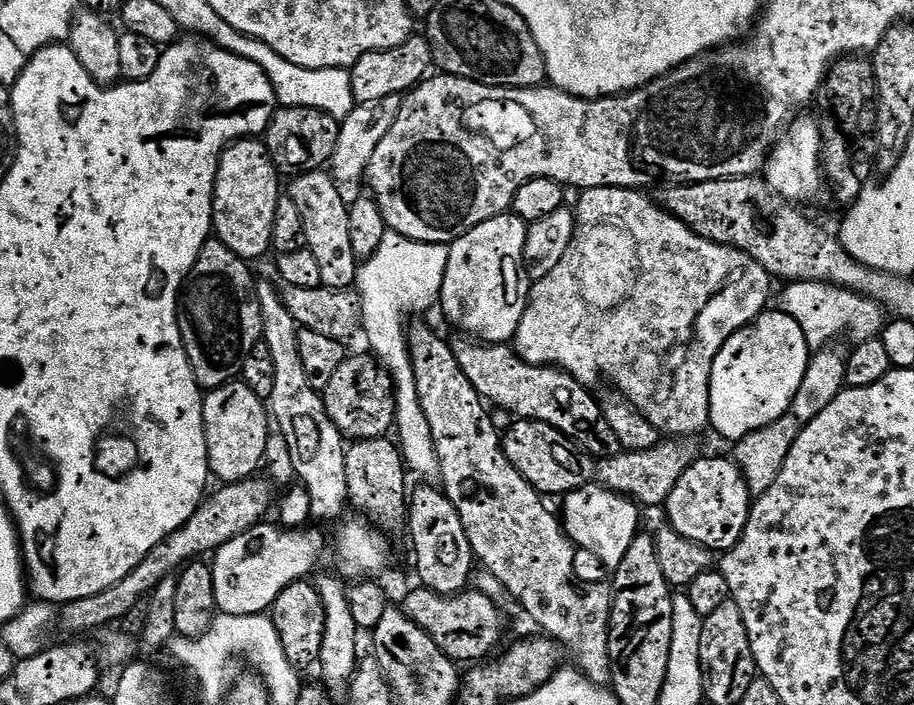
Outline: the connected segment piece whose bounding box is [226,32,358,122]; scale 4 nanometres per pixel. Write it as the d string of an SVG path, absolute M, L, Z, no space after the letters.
M232 32L229 42L226 42L228 51L236 56L246 58L260 66L270 78L270 82L276 87L276 99L286 108L313 108L319 112L325 112L337 122L342 122L358 106L352 89L352 74L346 68L323 68L322 70L310 70L294 66L286 62L286 58L279 56L270 46L266 46L253 36L243 36L240 32Z

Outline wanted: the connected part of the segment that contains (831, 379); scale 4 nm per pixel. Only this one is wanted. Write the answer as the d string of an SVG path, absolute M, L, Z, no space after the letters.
M817 351L808 361L800 386L802 402L806 406L806 410L802 410L802 402L794 402L788 407L786 414L782 414L782 418L778 418L770 426L766 426L762 430L754 430L746 438L735 441L734 463L740 473L744 475L748 491L753 497L770 490L770 486L776 481L786 462L786 454L790 454L790 446L794 446L800 431L808 425L808 421L818 418L818 414L822 414L822 410L826 410L826 406L830 406L830 402L834 402L836 395L845 387L845 357L832 351Z

